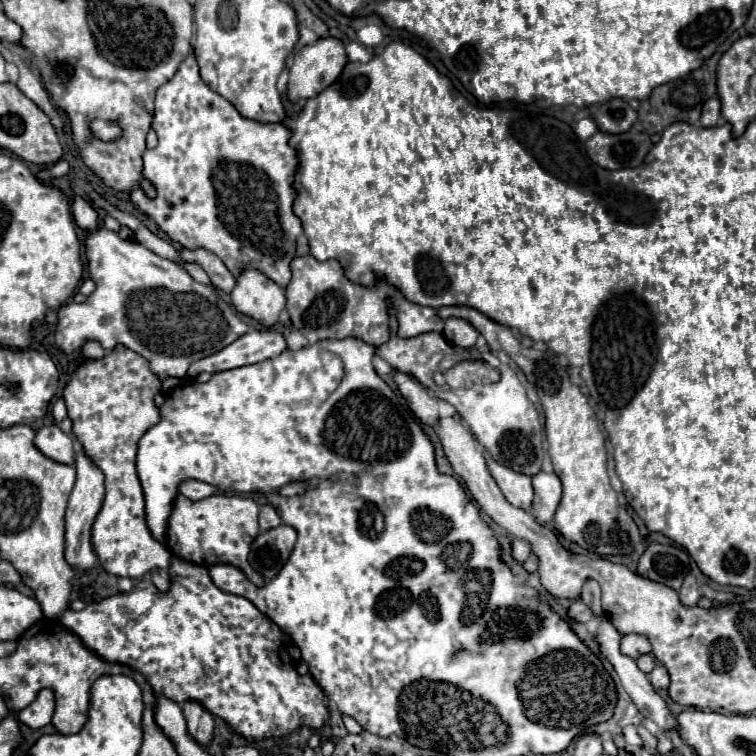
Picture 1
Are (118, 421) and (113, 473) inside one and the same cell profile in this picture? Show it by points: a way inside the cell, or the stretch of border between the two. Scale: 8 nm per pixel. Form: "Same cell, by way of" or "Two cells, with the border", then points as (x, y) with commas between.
Same cell, by way of (110, 467)

